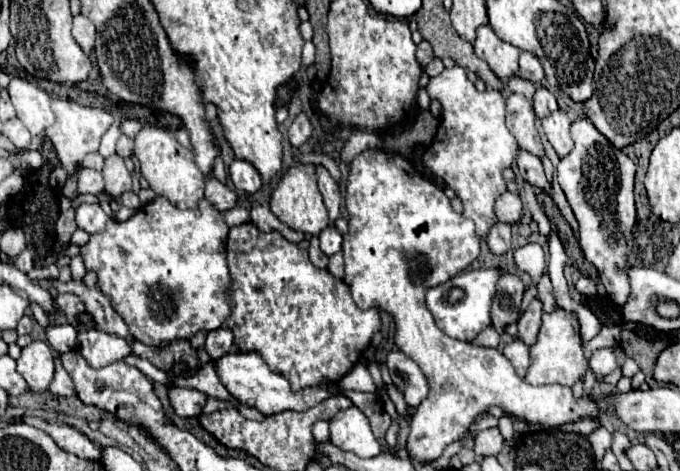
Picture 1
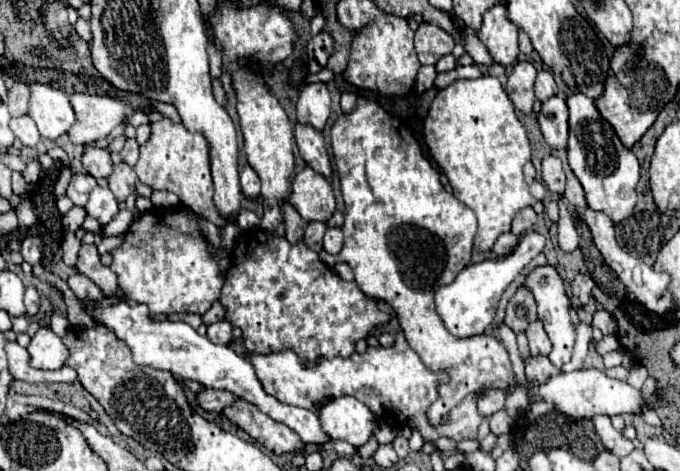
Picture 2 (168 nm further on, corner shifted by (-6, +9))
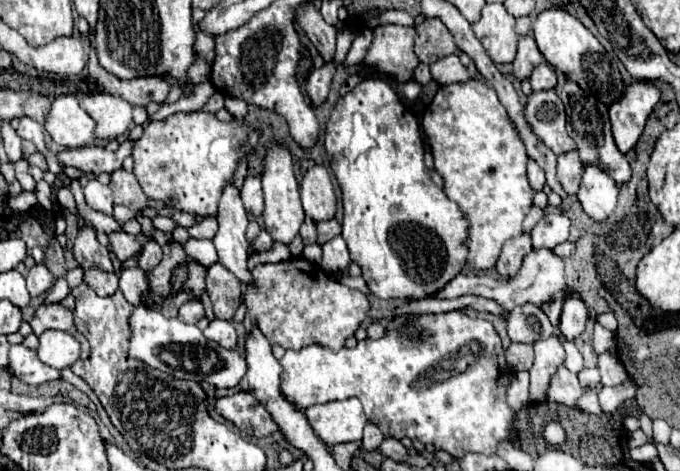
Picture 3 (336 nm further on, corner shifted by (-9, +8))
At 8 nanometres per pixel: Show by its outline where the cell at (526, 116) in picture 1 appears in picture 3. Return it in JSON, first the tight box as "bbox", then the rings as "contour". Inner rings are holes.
{"bbox":[513,36,545,82],"contour":[[[521,36],[519,38],[519,48],[517,48],[517,56],[513,60],[513,76],[523,82],[523,80],[529,80],[531,72],[535,66],[543,64],[545,58],[543,54],[539,52],[533,36]]]}

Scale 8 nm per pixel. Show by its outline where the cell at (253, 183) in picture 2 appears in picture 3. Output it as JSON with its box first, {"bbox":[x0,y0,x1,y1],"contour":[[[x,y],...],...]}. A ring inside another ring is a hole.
{"bbox":[241,176,263,216],"contour":[[[247,176],[241,186],[241,198],[249,214],[259,216],[263,212],[263,192],[261,192],[261,180],[257,176]]]}

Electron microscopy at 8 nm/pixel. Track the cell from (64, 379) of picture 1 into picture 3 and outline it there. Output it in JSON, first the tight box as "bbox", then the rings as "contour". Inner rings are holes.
{"bbox":[9,344,61,384],"contour":[[[15,344],[11,346],[11,352],[9,352],[9,368],[13,372],[13,376],[17,376],[21,382],[25,384],[43,384],[43,382],[49,382],[49,380],[59,380],[61,378],[61,372],[51,368],[51,366],[45,366],[37,352],[25,348],[23,344]]]}

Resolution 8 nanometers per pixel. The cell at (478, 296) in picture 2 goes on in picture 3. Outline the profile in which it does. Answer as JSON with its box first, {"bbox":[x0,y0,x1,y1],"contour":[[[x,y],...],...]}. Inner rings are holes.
{"bbox":[531,214,569,250],"contour":[[[547,214],[543,216],[537,226],[531,232],[531,242],[535,250],[541,248],[555,248],[557,244],[565,242],[569,236],[569,218],[565,218],[563,214]]]}

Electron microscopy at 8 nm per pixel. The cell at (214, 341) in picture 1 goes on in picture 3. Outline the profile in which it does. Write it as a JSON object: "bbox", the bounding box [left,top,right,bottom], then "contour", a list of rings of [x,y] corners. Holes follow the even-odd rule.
{"bbox":[203,320,237,348],"contour":[[[213,320],[209,322],[209,326],[203,330],[205,338],[217,342],[219,346],[223,348],[235,348],[237,344],[237,334],[235,334],[235,328],[233,328],[233,322],[229,320]]]}

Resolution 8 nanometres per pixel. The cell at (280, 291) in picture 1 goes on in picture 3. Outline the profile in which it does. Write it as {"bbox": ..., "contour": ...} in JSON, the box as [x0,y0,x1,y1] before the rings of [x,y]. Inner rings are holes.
{"bbox":[241,256,371,352],"contour":[[[301,256],[283,260],[277,264],[259,264],[253,268],[251,276],[253,276],[253,284],[247,286],[241,300],[247,306],[243,324],[247,332],[251,332],[257,326],[263,332],[263,336],[269,340],[269,344],[279,344],[285,350],[301,350],[309,344],[319,344],[319,346],[331,348],[333,352],[339,352],[345,346],[345,340],[355,336],[357,328],[363,324],[371,308],[369,300],[359,290],[353,290],[337,282],[319,264],[309,262]]]}

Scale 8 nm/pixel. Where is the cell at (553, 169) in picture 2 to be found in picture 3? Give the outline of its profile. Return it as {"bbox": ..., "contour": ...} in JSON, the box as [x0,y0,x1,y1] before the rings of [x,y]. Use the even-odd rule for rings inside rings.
{"bbox":[557,150,583,196],"contour":[[[575,150],[565,152],[557,158],[557,180],[561,182],[561,186],[567,194],[571,194],[571,196],[577,194],[581,174],[583,174],[583,164],[579,162],[579,156]]]}

